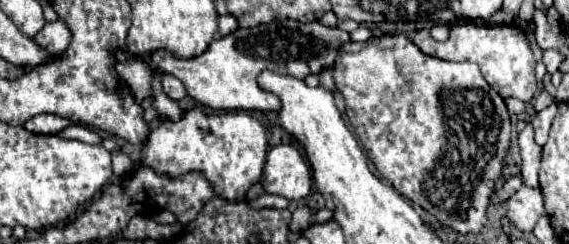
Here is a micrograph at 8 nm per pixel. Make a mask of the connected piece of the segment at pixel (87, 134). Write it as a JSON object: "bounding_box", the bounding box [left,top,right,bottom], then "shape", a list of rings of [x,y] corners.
{"bounding_box":[60,125,102,145],"shape":[[[70,125],[64,131],[60,131],[60,135],[66,137],[66,139],[78,139],[78,141],[92,143],[92,145],[100,145],[102,143],[102,137],[98,133],[94,133],[92,129],[84,127],[84,125]]]}

